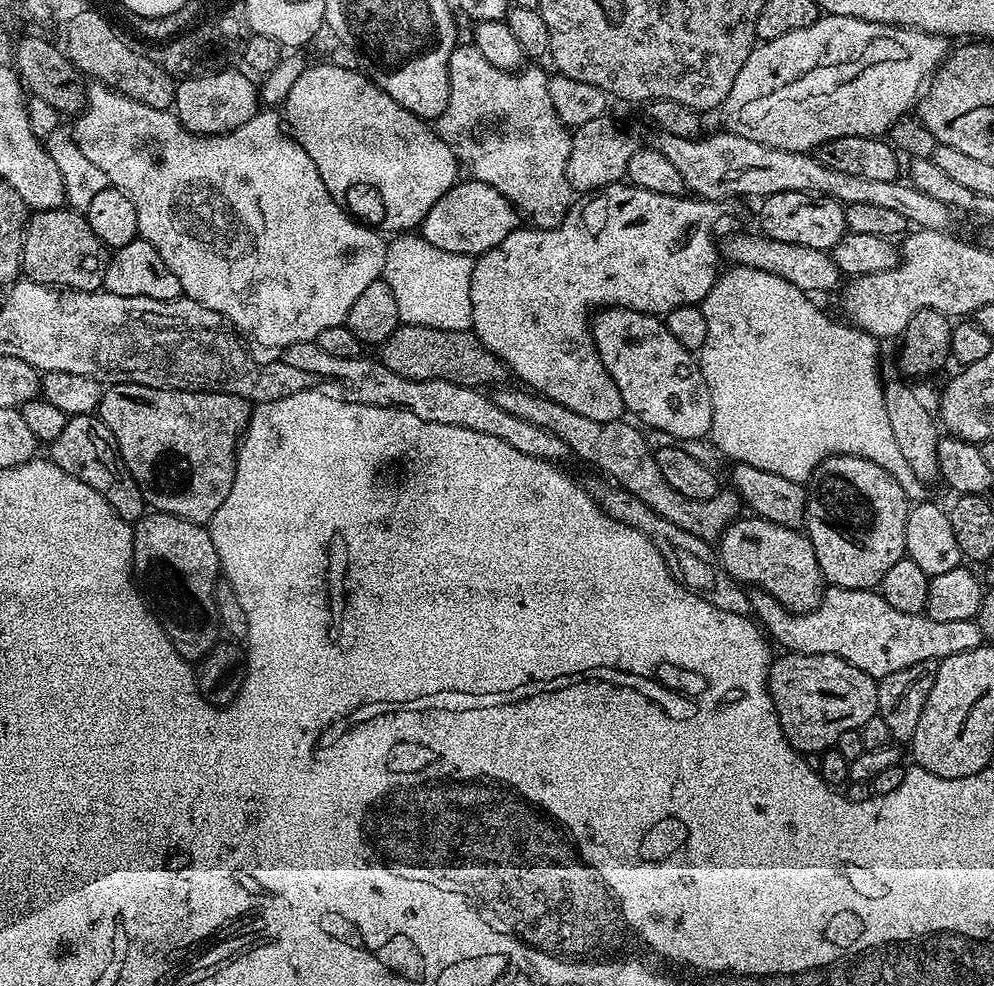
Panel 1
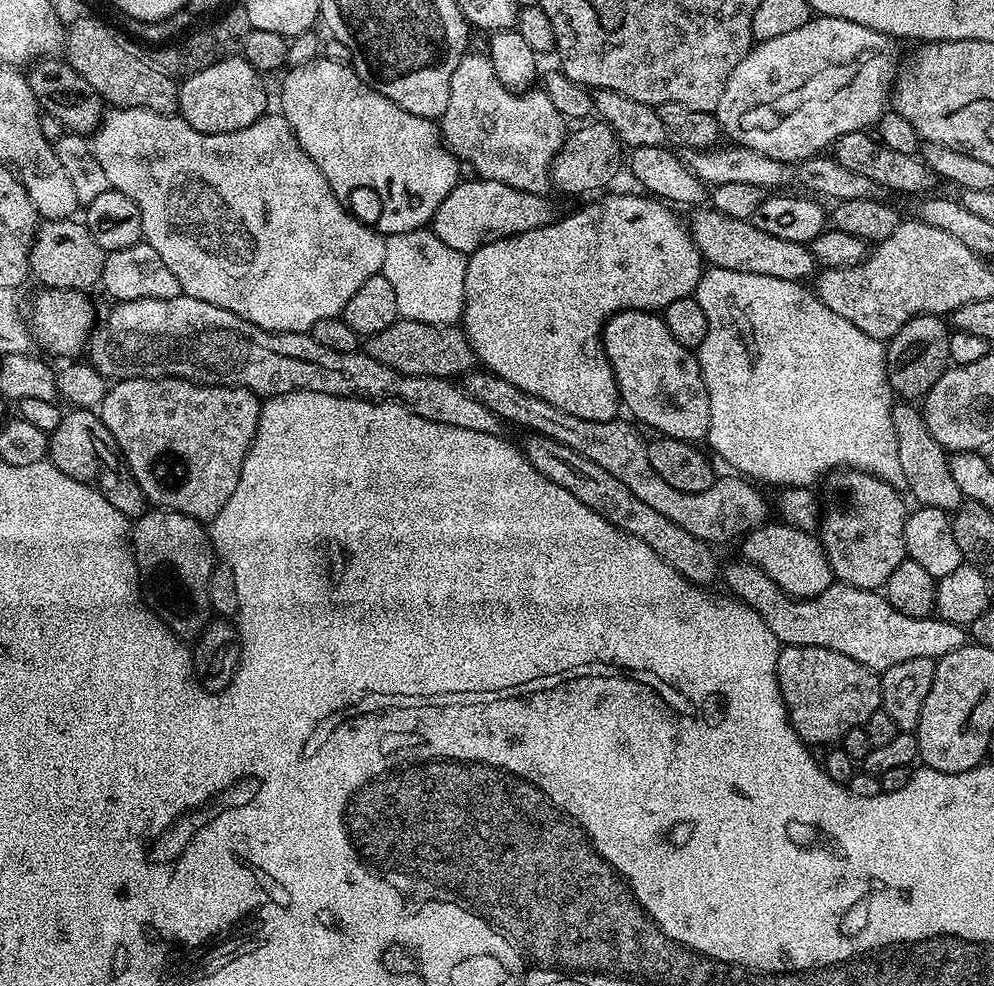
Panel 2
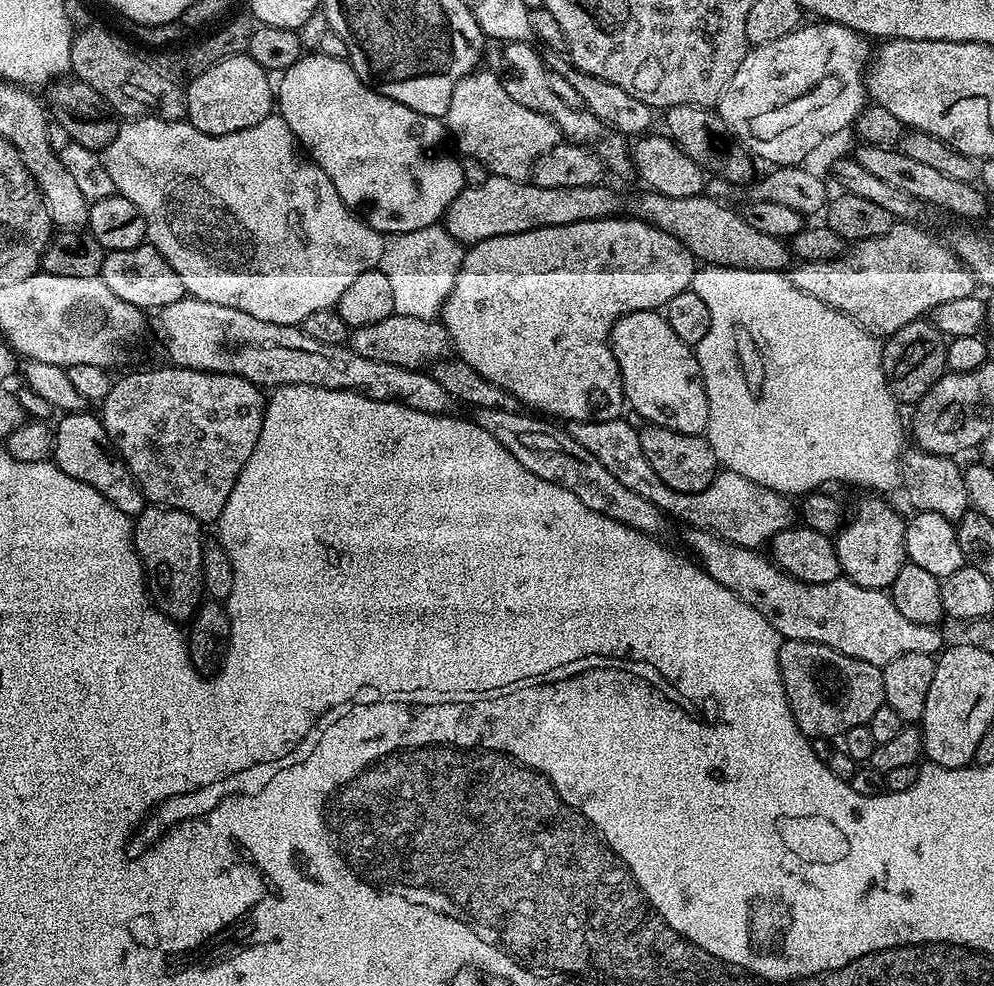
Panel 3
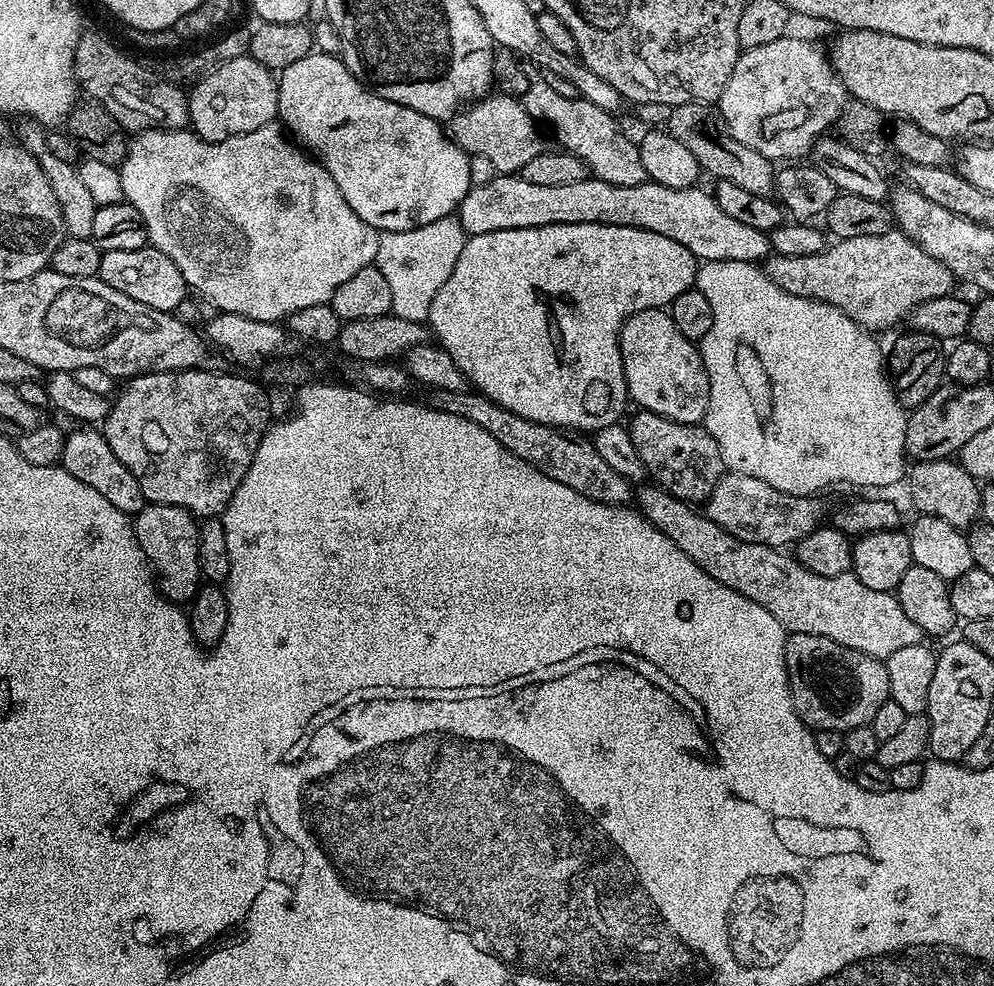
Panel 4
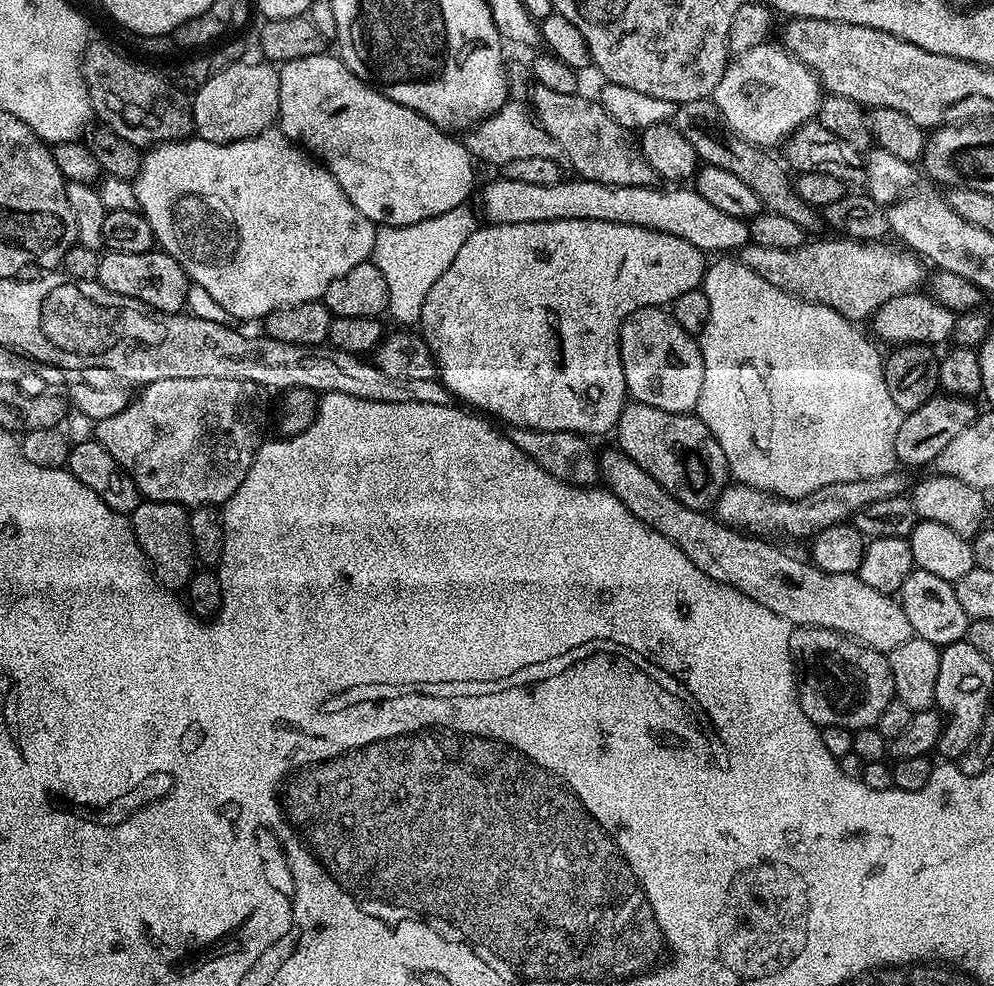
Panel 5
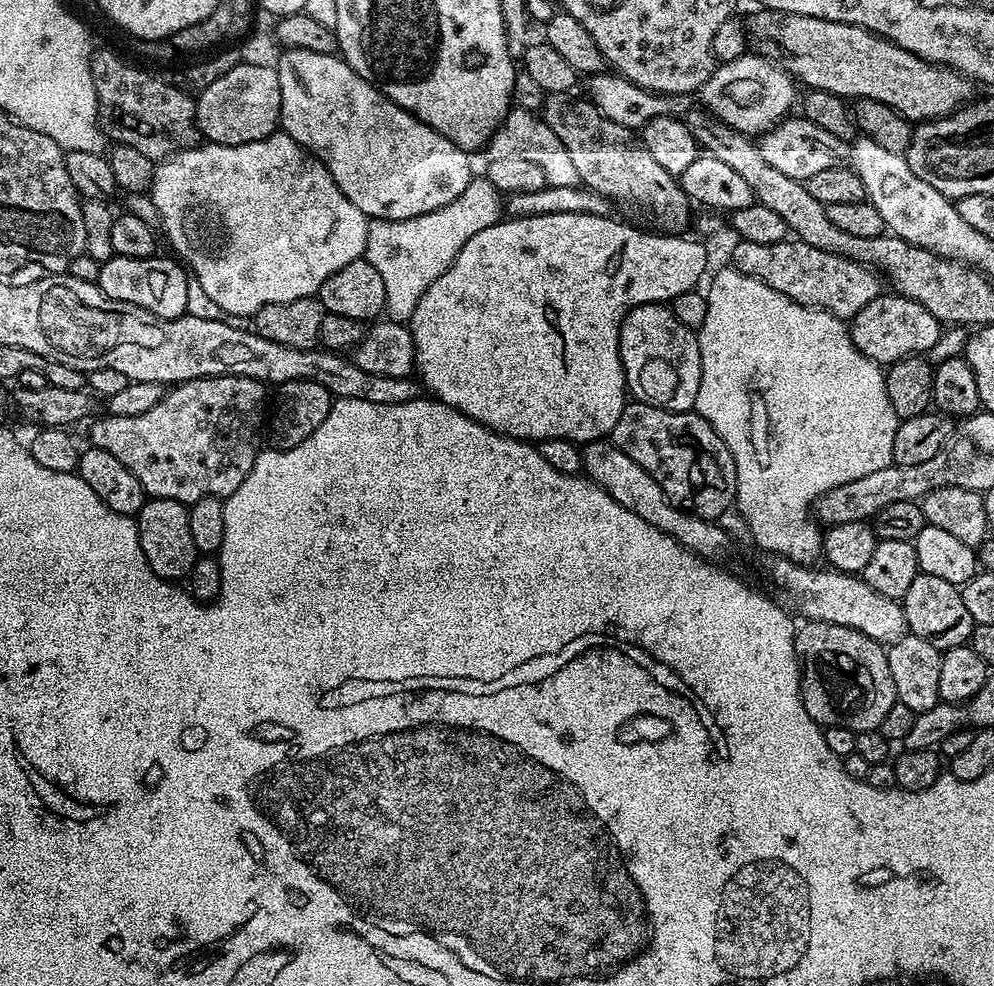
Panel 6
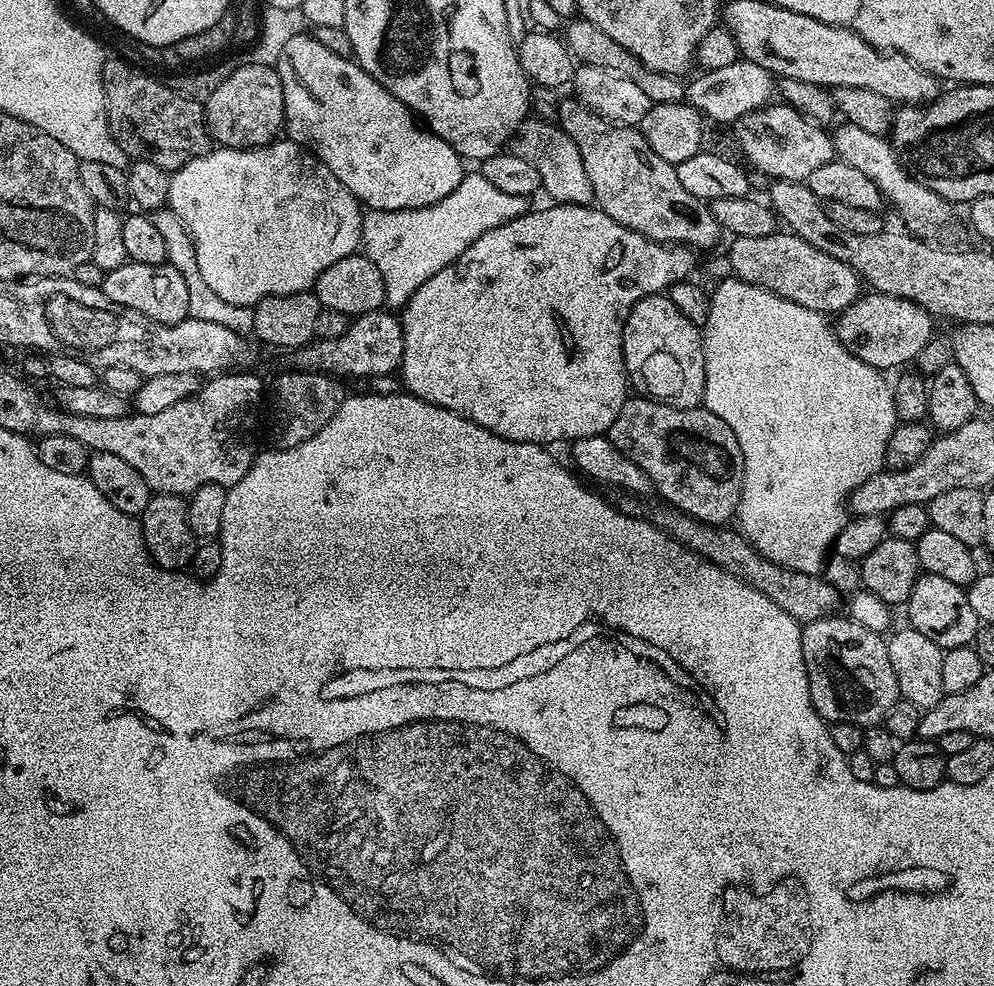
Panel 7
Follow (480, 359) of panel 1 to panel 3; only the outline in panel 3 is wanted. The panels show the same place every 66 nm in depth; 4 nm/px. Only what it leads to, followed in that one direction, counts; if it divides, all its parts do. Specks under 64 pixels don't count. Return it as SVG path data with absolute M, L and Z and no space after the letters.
M393 314L390 318L382 318L382 322L351 329L346 344L354 350L354 354L362 354L362 358L374 358L374 362L390 362L417 370L427 369L445 359L453 347L452 340L439 319L423 320L410 318L406 314Z

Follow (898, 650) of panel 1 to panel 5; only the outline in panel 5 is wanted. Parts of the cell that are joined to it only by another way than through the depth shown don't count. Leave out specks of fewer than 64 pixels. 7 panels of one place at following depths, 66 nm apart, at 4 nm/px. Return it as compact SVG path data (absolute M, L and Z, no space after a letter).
M601 451L598 459L600 475L607 491L613 492L622 502L622 506L626 506L626 510L634 514L634 518L646 522L650 530L658 530L662 538L674 542L674 546L678 546L682 554L686 554L686 558L690 558L690 562L694 562L697 571L704 573L705 577L717 580L719 584L729 584L734 590L754 598L754 602L766 606L766 610L774 610L774 614L778 614L793 626L834 630L844 636L851 636L859 644L885 654L902 646L902 642L912 639L914 633L910 621L906 619L906 614L895 595L879 592L871 586L866 586L866 582L862 582L856 574L830 574L807 559L799 560L798 557L791 556L790 553L783 552L780 548L775 548L772 545L775 543L767 539L737 532L735 528L730 528L721 520L716 519L715 515L699 512L690 506L682 506L678 498L674 498L661 484L654 482L654 478L650 478L650 474L646 474L646 470L642 470L642 466L638 466L638 462L631 460L624 452Z

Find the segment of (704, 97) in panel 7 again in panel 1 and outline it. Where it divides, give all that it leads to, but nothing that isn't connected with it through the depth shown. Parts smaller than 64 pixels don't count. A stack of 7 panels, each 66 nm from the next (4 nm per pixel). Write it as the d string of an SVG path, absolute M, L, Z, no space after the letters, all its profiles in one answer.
M820 15L810 26L802 26L802 30L790 30L790 34L782 34L782 38L774 38L757 43L752 49L742 70L738 70L738 78L734 78L734 86L730 86L730 94L726 94L722 105L724 112L723 127L742 138L750 138L754 142L762 142L768 148L790 150L791 152L811 153L819 144L830 142L843 136L874 136L883 137L889 128L902 117L909 115L921 95L922 89L935 76L937 68L948 56L950 44L945 37L934 36L917 28L901 28L898 24L883 24L882 22L866 22L862 18L849 16Z

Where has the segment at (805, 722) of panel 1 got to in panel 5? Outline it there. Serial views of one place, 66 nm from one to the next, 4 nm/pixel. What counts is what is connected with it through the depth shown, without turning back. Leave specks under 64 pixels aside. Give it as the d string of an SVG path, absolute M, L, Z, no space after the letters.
M796 626L790 634L790 654L792 667L796 669L796 697L802 706L802 714L806 714L806 718L810 718L810 722L820 728L840 726L855 730L873 727L882 710L886 710L896 695L894 674L890 674L887 655L859 644L851 636L825 628Z

